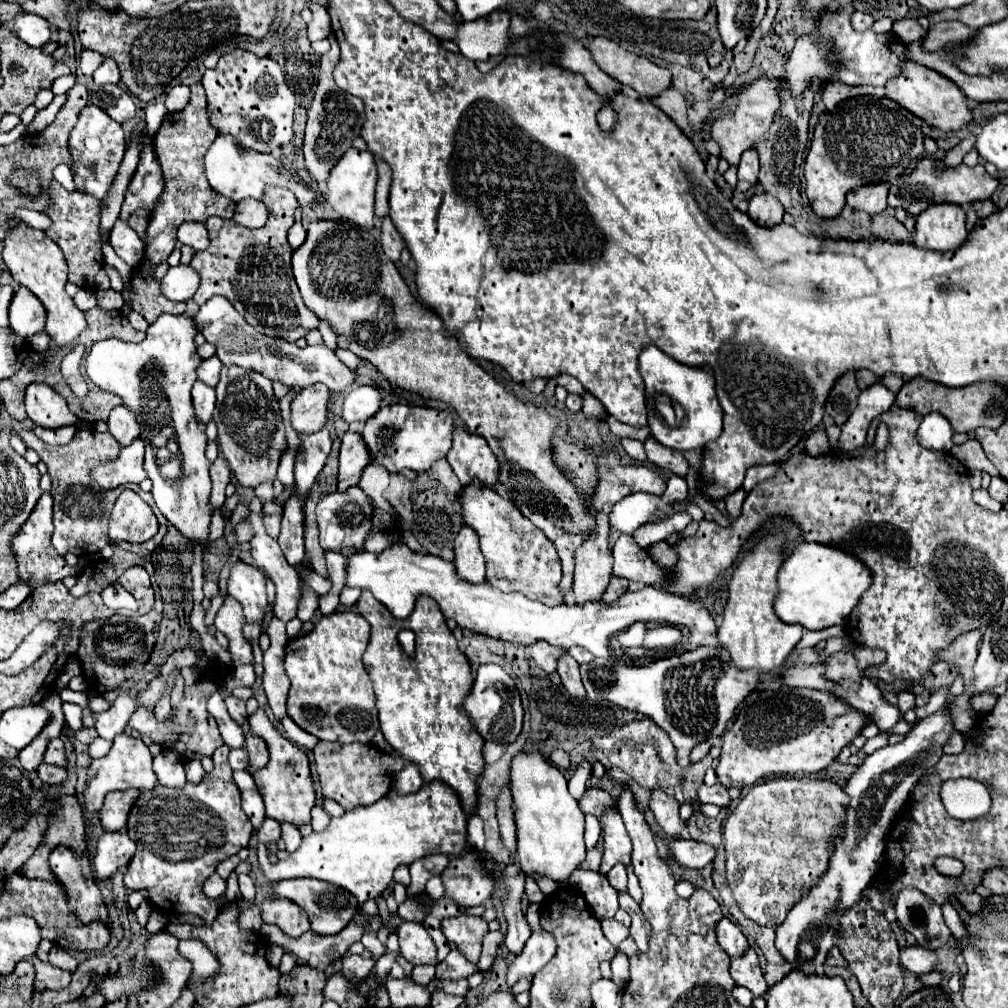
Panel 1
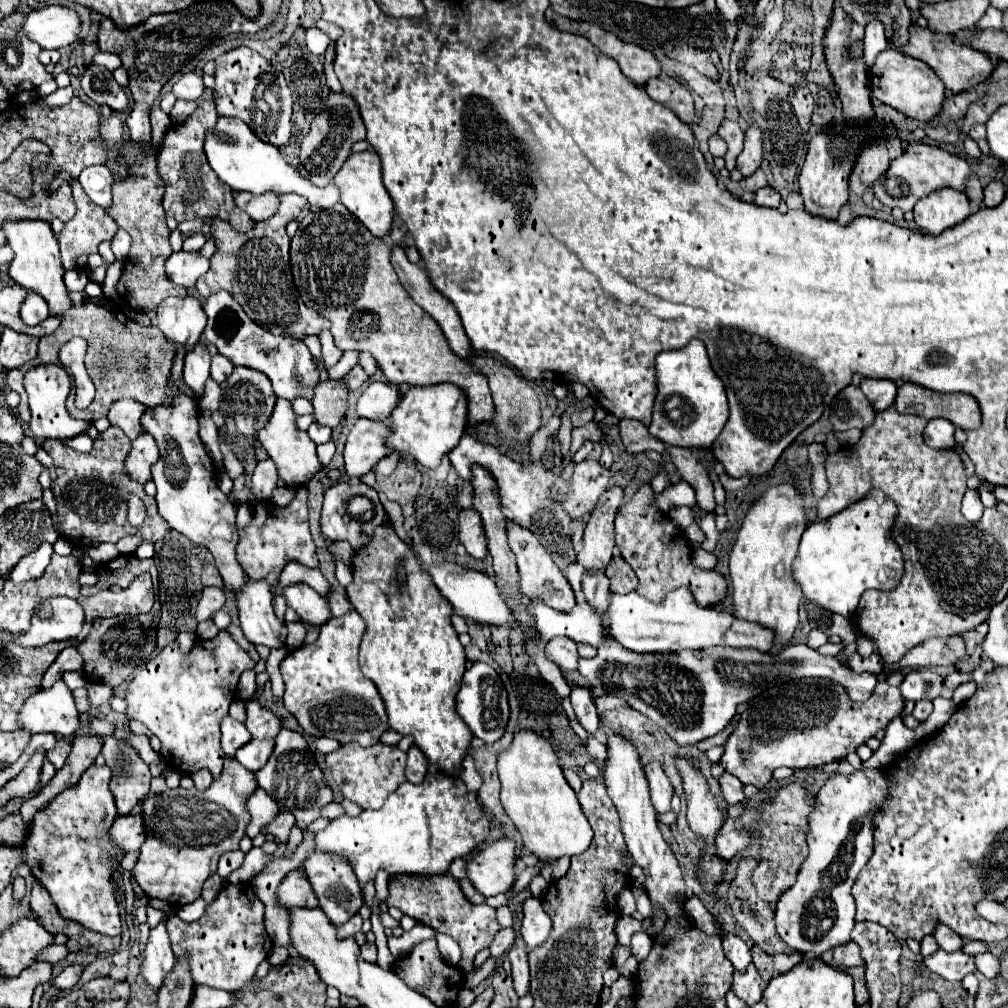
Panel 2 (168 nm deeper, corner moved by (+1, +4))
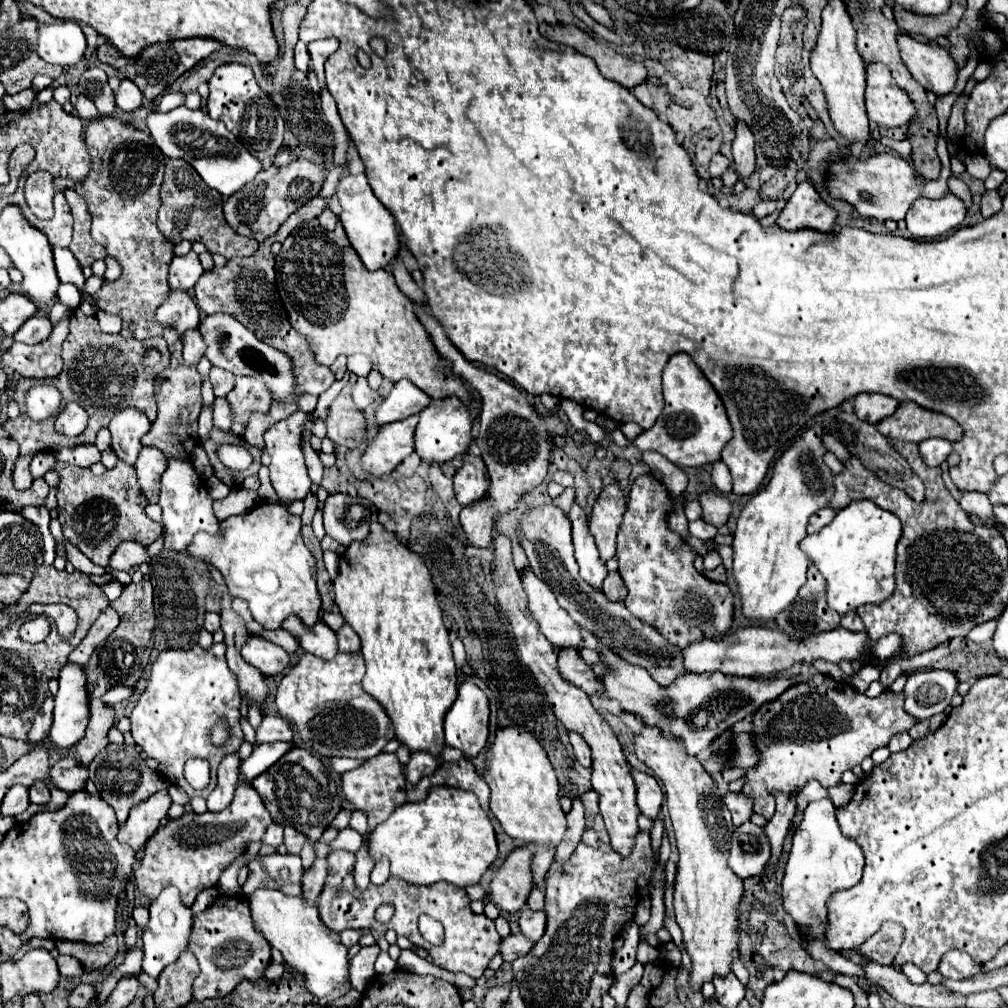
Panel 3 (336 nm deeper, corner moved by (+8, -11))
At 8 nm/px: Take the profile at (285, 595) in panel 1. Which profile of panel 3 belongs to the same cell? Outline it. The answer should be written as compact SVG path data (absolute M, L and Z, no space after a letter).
M288 617L282 625L282 629L290 631L300 639L300 645L304 651L322 657L322 659L332 659L338 653L336 647L336 633L326 625L326 623L316 623L312 629L304 629L300 619Z

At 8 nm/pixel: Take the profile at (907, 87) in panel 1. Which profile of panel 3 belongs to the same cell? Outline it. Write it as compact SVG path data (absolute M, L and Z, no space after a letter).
M882 63L866 65L864 99L868 119L874 125L906 127L916 113L906 91L892 83L892 75Z

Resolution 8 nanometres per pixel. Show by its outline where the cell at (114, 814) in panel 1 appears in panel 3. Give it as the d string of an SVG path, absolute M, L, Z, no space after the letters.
M108 744L106 751L100 751L100 755L96 755L96 759L88 765L90 781L94 781L100 795L104 797L104 801L108 805L112 805L120 825L128 819L128 813L134 805L138 805L140 801L144 801L152 793L168 787L168 781L146 765L140 751L120 751L123 747L124 745Z

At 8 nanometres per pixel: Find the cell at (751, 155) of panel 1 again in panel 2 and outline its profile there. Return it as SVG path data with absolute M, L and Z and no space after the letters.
M751 124L745 132L745 150L737 156L737 170L747 178L761 166L761 132Z

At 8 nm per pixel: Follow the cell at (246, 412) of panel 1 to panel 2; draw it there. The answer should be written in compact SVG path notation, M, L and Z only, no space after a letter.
M235 368L233 374L221 384L221 400L219 410L225 416L225 432L229 440L235 444L239 454L253 456L257 450L257 432L267 426L267 420L273 414L275 392L271 388L271 380L263 376L263 372L255 372L253 368Z

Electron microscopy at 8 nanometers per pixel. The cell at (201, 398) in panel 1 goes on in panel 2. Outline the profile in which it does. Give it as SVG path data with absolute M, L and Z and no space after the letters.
M197 344L187 356L185 356L185 368L183 368L183 380L193 392L201 392L211 378L209 374L211 356L205 350L205 346Z

